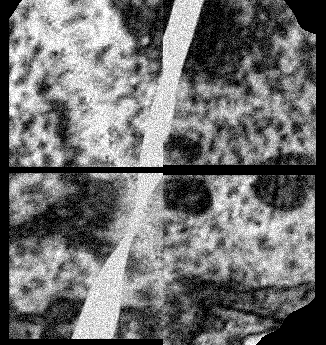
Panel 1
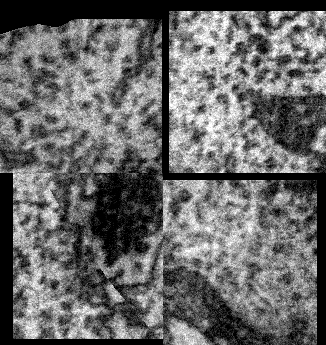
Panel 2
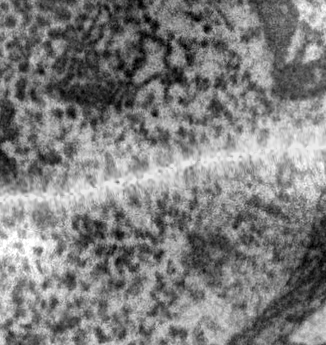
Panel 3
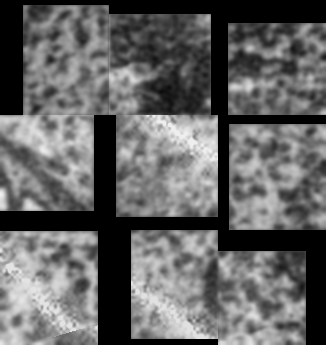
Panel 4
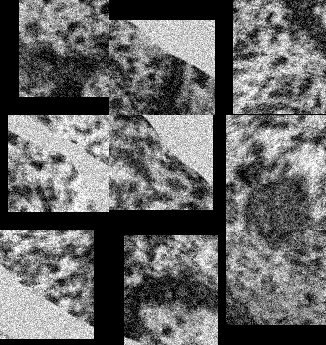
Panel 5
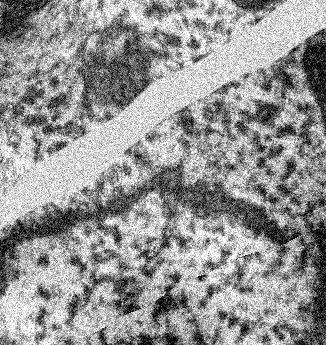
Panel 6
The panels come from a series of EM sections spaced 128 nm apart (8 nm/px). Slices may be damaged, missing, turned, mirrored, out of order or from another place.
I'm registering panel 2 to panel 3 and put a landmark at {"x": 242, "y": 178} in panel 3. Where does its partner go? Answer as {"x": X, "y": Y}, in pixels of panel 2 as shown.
{"x": 183, "y": 94}

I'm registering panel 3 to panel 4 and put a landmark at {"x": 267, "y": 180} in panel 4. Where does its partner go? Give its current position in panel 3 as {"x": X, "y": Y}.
{"x": 51, "y": 262}

